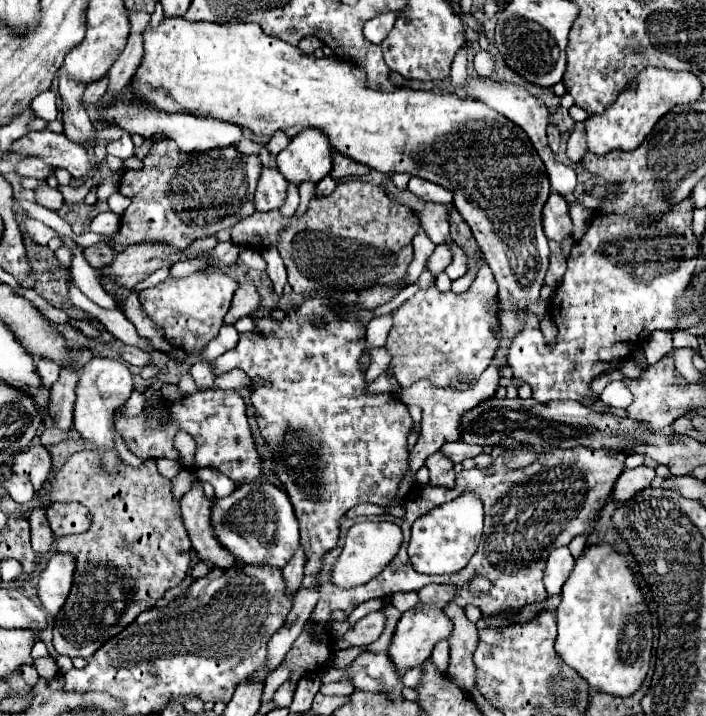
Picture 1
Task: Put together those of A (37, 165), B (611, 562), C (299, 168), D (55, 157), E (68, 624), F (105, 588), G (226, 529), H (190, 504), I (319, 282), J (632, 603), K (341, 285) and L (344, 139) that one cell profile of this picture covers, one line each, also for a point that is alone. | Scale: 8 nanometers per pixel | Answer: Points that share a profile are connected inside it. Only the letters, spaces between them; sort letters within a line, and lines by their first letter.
A
B J
C
D
E F
G
H
I K
L

